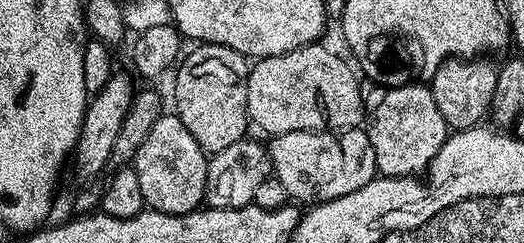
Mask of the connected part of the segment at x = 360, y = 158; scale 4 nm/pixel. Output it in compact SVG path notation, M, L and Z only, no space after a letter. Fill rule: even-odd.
M361 127L341 132L294 130L279 135L279 145L267 148L274 178L281 181L290 200L303 205L336 200L377 177L371 136Z

